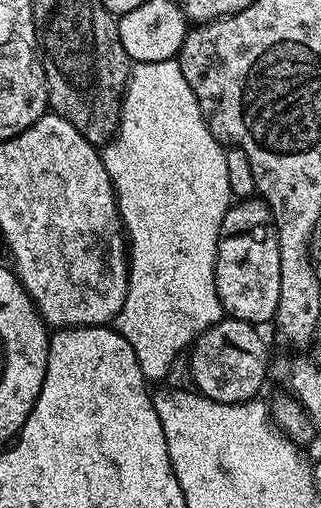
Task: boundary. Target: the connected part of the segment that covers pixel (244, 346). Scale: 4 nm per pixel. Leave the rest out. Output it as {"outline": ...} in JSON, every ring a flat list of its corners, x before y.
{"outline":[[226,316,199,335,188,354,190,377,197,393,217,402,248,402,259,397,266,373,271,373,270,350,253,322]]}

